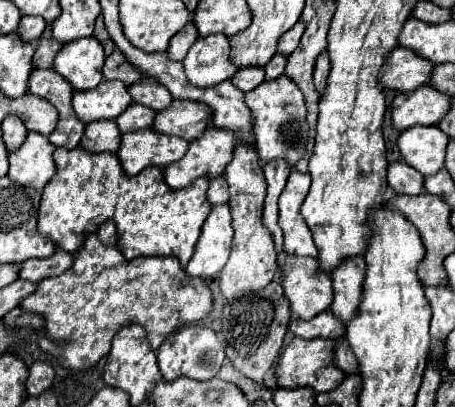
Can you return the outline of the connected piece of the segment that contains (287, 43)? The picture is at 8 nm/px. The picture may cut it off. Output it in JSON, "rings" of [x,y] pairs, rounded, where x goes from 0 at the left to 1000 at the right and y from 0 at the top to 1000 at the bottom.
{"rings":[[[657,52],[653,61],[644,61],[635,76],[626,76],[622,86],[618,86],[618,96],[613,96],[613,111],[609,111],[609,130],[626,130],[626,135],[640,135],[648,120],[653,120],[653,111],[657,111],[657,96],[662,96],[662,86],[666,86],[666,57]]]}

